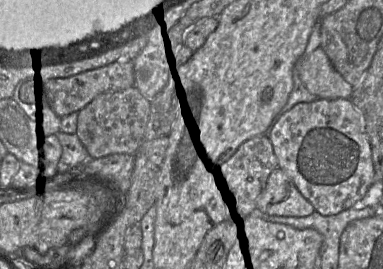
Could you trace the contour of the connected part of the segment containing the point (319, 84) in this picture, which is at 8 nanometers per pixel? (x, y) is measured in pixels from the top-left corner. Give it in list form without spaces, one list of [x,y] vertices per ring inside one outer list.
[[[322,47],[313,51],[299,72],[307,90],[320,99],[350,99],[353,87],[334,68]]]

